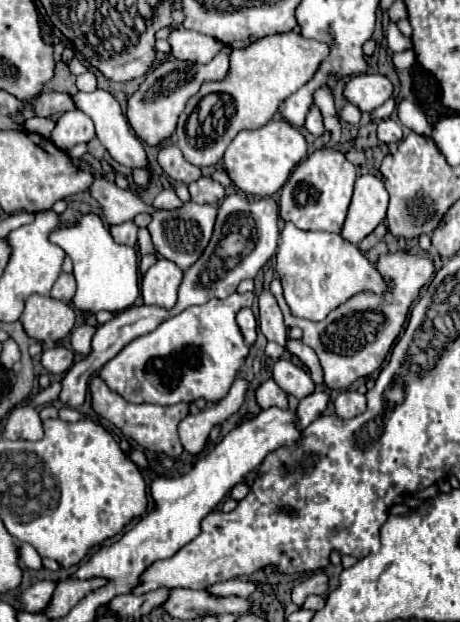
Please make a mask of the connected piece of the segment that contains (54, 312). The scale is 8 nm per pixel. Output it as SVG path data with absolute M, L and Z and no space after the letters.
M34 294L26 300L20 322L24 324L24 330L30 338L38 342L60 342L70 334L74 326L74 312L60 300Z

